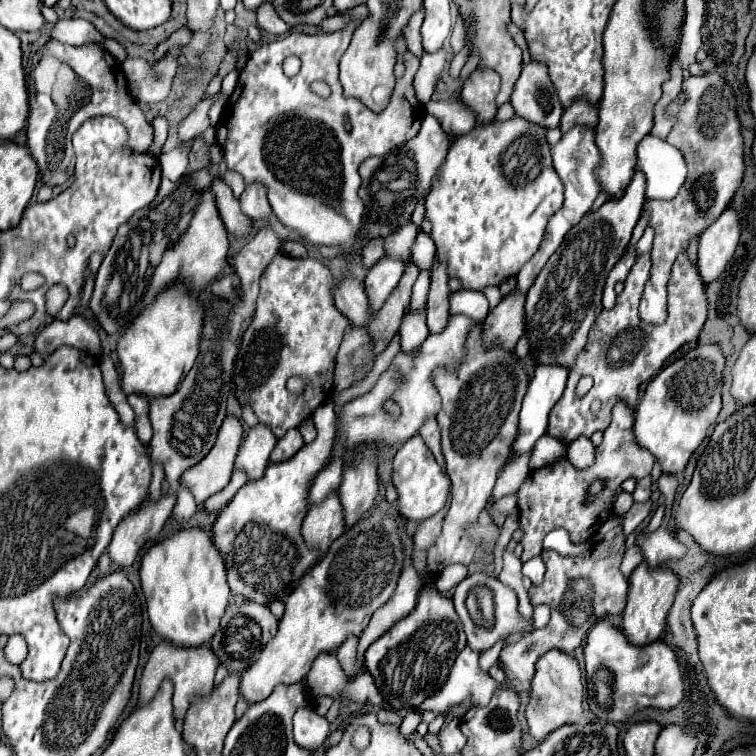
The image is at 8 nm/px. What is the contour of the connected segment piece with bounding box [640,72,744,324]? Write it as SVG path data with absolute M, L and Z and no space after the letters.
M716 74L690 76L682 88L684 102L674 102L670 112L678 114L678 124L666 138L676 146L688 162L688 178L674 200L648 200L650 226L654 228L652 270L640 302L640 316L644 322L660 324L666 320L666 286L672 264L680 250L686 250L690 238L702 234L730 204L744 176L744 140L740 120L736 116L736 98L728 82Z

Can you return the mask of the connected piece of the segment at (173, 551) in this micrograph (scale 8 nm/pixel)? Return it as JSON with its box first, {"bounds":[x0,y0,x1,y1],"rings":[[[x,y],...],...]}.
{"bounds":[140,528,230,646],"rings":[[[184,528],[154,544],[140,560],[140,582],[154,632],[176,646],[208,644],[230,600],[226,564],[214,546],[212,530]]]}

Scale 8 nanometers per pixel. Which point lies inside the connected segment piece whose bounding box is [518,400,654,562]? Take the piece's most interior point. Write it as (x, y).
(557, 496)

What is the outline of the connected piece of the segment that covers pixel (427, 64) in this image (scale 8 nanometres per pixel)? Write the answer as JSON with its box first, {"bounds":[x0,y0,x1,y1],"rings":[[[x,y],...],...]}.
{"bounds":[414,48,446,104],"rings":[[[440,48],[436,52],[424,52],[420,58],[420,70],[416,72],[414,78],[414,88],[416,96],[422,104],[426,104],[436,88],[436,82],[440,80],[442,72],[446,66],[446,52]]]}

